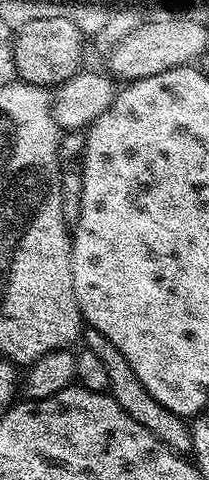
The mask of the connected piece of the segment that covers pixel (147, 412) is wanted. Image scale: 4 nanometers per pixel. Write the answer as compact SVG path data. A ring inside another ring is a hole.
M86 327L83 332L83 340L84 336L84 347L91 354L98 356L107 370L108 395L112 396L115 402L119 402L119 406L123 406L123 410L127 410L127 414L131 414L131 418L135 418L135 422L139 422L139 426L147 426L147 430L151 430L151 434L155 434L155 438L159 442L163 442L171 451L182 454L192 453L193 430L187 423L186 417L176 416L171 410L167 410L167 406L159 406L159 402L155 402L155 398L151 398L151 394L147 394L143 384L139 382L139 378L131 370L127 358L123 358L123 354L119 350L115 350L115 345L108 338L103 338L103 334L99 334L99 330Z

